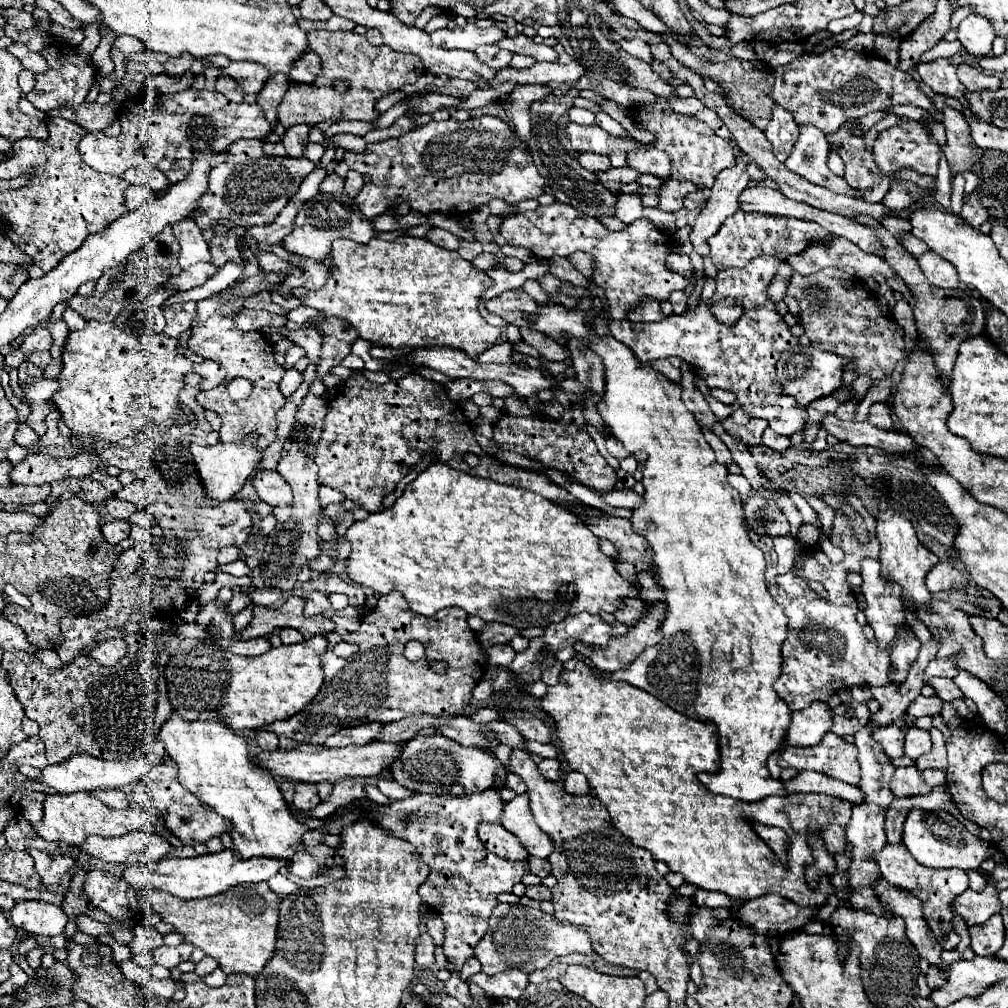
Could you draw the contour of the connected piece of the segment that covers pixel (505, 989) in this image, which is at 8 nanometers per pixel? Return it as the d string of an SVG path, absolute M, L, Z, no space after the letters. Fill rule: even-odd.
M508 970L500 972L496 976L488 976L484 972L474 974L468 978L470 982L476 982L490 998L520 998L526 984L528 984L528 974L522 970Z

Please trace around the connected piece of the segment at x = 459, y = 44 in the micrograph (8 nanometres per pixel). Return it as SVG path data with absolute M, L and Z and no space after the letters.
M466 24L458 26L456 30L436 30L430 34L432 44L440 48L462 48L462 50L474 50L478 46L490 46L500 42L500 38L506 38L506 32L500 30L498 26L490 28L478 28L476 24Z

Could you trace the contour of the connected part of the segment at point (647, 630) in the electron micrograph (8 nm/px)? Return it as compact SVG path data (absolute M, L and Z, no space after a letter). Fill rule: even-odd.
M652 610L648 612L642 620L636 622L636 626L622 638L610 638L608 646L604 648L588 648L586 644L576 644L576 652L580 652L584 658L592 660L594 666L598 666L600 670L612 672L612 670L620 670L628 664L632 664L648 646L654 646L660 642L660 624L662 624L662 614L660 610Z

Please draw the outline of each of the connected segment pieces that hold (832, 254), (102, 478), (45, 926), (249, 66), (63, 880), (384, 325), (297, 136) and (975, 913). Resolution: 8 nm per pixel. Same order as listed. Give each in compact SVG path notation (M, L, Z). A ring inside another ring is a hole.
M834 238L832 246L812 244L802 254L792 256L786 262L794 268L794 272L802 276L810 276L822 268L832 266L852 276L858 276L860 280L868 280L874 274L882 274L884 278L896 278L888 262L884 262L876 254L862 252L858 246L854 246L852 242L844 238Z
M90 474L90 478L92 480L98 480L106 490L110 490L112 494L116 494L120 488L122 488L122 484L116 480L116 478L110 478L108 474Z
M18 902L10 912L10 920L18 930L24 930L28 934L56 936L64 932L68 916L56 904Z
M232 62L224 72L230 74L246 94L258 94L270 76L264 66L256 66L254 62Z
M28 850L28 854L36 862L36 872L42 878L42 886L66 886L70 884L70 868L76 864L76 858L68 858L54 852L42 852L42 850Z
M402 236L394 242L374 238L368 244L358 244L352 240L336 240L332 244L332 266L336 268L320 290L310 292L304 288L294 288L292 294L304 306L346 318L358 330L360 338L376 346L388 346L388 348L448 346L462 350L464 354L476 360L486 348L500 342L502 334L500 328L490 326L478 312L478 300L482 292L492 286L492 280L482 270L476 270L458 252L440 248L428 242L426 238L414 238L414 236Z
M296 124L292 128L286 128L282 144L290 158L300 158L304 154L304 148L308 144L308 132L310 132L310 126L306 124Z
M992 878L992 882L986 884L986 888L982 892L968 888L954 902L954 912L964 916L968 920L968 924L986 922L992 914L998 914L1000 910L1002 910L1002 906L998 900L998 890L994 888L994 878Z

